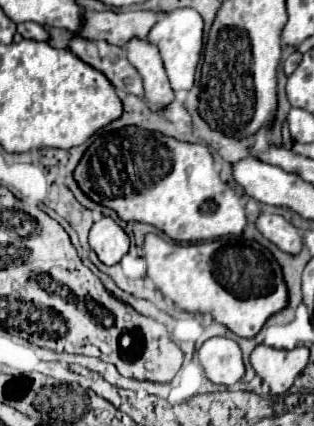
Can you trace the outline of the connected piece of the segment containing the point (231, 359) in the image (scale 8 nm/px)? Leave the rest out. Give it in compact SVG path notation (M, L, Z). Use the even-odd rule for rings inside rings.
M210 338L198 350L206 376L214 384L232 386L244 376L244 362L238 344L230 338Z

